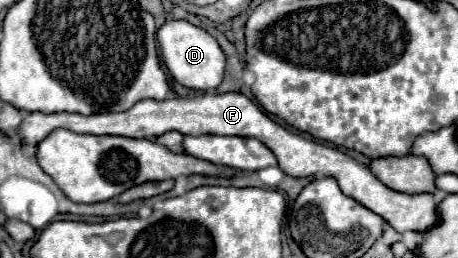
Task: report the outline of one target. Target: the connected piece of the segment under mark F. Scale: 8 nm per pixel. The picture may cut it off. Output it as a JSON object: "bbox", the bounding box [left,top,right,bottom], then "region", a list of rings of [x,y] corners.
{"bbox":[19,92,439,232],"region":[[[227,92],[227,94],[199,94],[197,98],[179,98],[171,96],[165,100],[141,100],[135,106],[131,106],[125,112],[107,112],[107,114],[41,114],[33,112],[19,130],[19,138],[23,144],[37,146],[49,132],[55,128],[67,128],[71,132],[79,134],[115,134],[115,136],[129,136],[129,138],[157,138],[169,130],[177,130],[181,134],[221,134],[221,136],[251,136],[267,144],[271,152],[275,152],[279,160],[279,168],[295,178],[305,176],[335,176],[341,190],[355,198],[359,204],[367,206],[375,214],[383,216],[397,232],[427,232],[439,224],[439,202],[435,194],[423,192],[423,194],[405,194],[395,192],[387,188],[381,180],[373,176],[373,172],[365,166],[355,162],[351,156],[323,146],[319,142],[307,140],[299,134],[289,132],[281,124],[273,122],[261,108],[257,108],[247,96],[239,92]]]}

